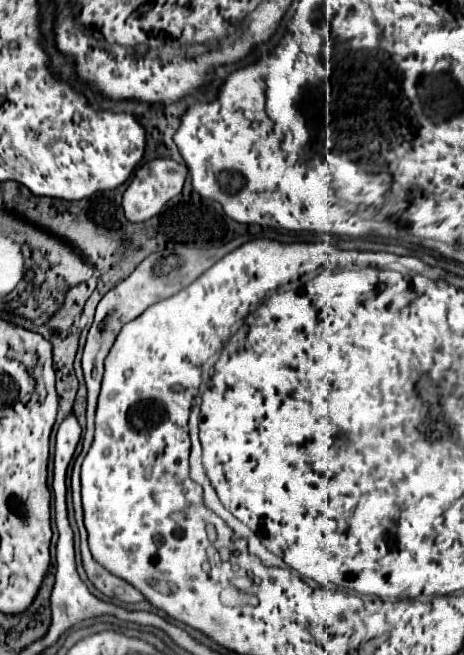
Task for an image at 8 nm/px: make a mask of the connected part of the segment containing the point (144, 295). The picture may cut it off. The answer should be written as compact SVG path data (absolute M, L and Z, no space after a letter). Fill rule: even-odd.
M225 244L219 248L207 248L207 250L197 250L197 248L177 248L171 252L153 252L149 254L125 280L121 280L115 288L111 288L99 302L93 326L87 334L87 342L83 348L83 358L81 358L81 368L87 384L87 430L93 424L93 414L97 406L97 396L99 396L99 386L103 378L103 360L107 358L117 334L121 332L125 322L135 320L139 314L143 314L151 304L165 300L185 286L189 286L195 278L199 278L207 268L211 268L219 258L223 258L227 252L233 250L233 244Z

